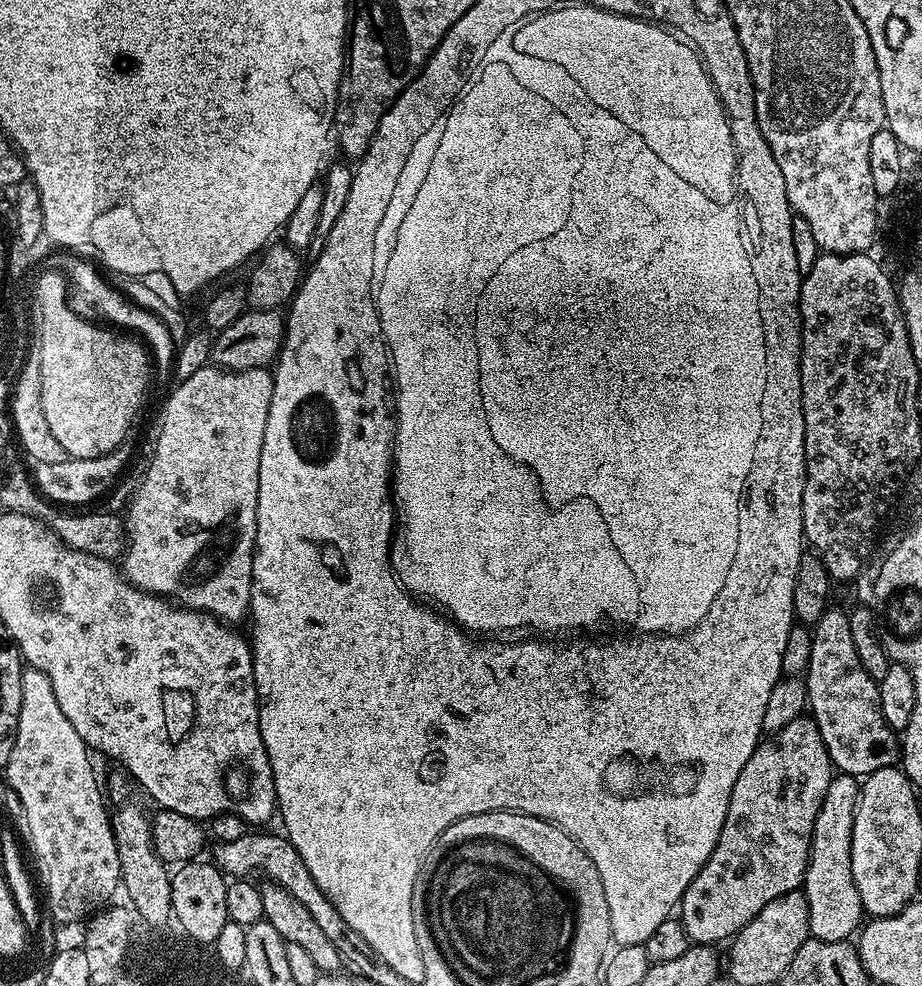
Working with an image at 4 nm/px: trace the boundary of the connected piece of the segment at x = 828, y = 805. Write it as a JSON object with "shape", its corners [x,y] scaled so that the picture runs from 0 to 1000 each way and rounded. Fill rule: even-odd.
{"shape":[[[914,785],[903,786],[900,797],[896,801],[896,809],[892,809],[892,817],[887,822],[887,830],[883,830],[883,842],[881,843],[881,857],[876,863],[876,881],[872,887],[872,896],[870,898],[870,904],[874,915],[879,921],[879,946],[886,953],[895,953],[896,955],[909,955],[910,953],[920,953],[921,950],[934,940],[935,932],[938,928],[937,920],[933,914],[933,908],[931,903],[926,899],[926,890],[924,889],[924,875],[922,874],[922,854],[924,853],[924,847],[926,846],[926,830],[930,817],[930,811],[933,808],[934,792],[927,787],[916,787]]]}

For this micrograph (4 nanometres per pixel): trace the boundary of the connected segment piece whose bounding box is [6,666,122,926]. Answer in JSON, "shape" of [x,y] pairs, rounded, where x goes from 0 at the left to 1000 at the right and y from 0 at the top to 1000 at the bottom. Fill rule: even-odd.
{"shape":[[[27,676],[24,684],[24,720],[20,724],[15,761],[7,776],[7,792],[23,810],[26,822],[24,836],[30,839],[30,856],[39,867],[40,878],[48,883],[48,897],[52,900],[51,928],[53,925],[65,939],[94,934],[118,916],[116,913],[125,907],[126,901],[128,905],[132,897],[119,824],[110,792],[108,795],[104,792],[99,769],[95,756],[85,748],[85,740],[80,740],[72,724],[67,724],[67,716],[63,716],[63,708],[59,708],[59,696],[54,696],[54,688],[50,688],[46,680]]]}

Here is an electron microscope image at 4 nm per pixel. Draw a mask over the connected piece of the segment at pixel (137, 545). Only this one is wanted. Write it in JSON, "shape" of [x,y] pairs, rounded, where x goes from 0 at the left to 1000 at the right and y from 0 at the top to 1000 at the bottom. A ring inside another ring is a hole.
{"shape":[[[222,371],[206,383],[194,386],[192,394],[182,402],[178,419],[174,422],[174,439],[169,442],[169,459],[139,511],[137,522],[137,559],[133,561],[132,579],[134,585],[148,596],[166,600],[198,616],[213,621],[227,621],[244,631],[256,631],[270,624],[269,612],[273,605],[273,563],[278,557],[278,522],[280,521],[280,473],[284,465],[284,444],[289,444],[289,420],[293,420],[293,400],[297,397],[295,377],[291,373],[272,373],[252,377],[238,371]]]}

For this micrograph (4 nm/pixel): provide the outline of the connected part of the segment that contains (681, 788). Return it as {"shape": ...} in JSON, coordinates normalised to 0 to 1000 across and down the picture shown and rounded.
{"shape":[[[684,759],[661,768],[649,784],[653,802],[668,812],[700,811],[703,807],[713,806],[719,806],[721,809],[748,808],[755,803],[759,785],[759,775],[755,775],[754,771],[693,764]]]}

